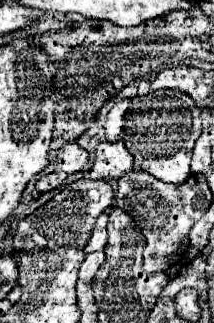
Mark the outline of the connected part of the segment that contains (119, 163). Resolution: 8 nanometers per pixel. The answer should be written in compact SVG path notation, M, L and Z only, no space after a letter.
M101 142L97 146L97 158L87 172L91 180L119 180L125 174L133 172L133 158L123 142Z

